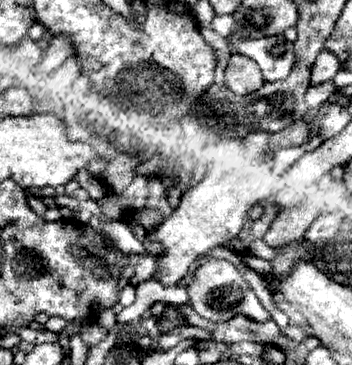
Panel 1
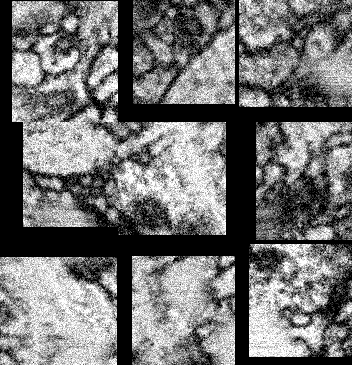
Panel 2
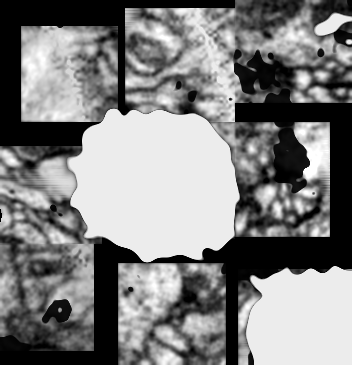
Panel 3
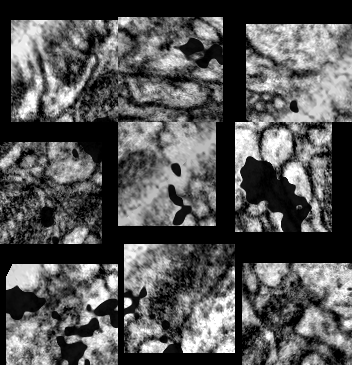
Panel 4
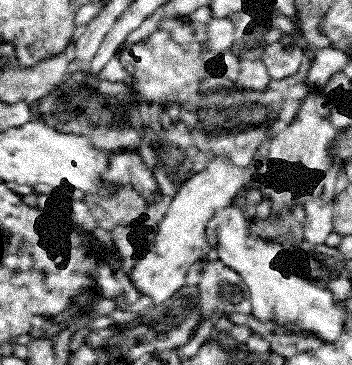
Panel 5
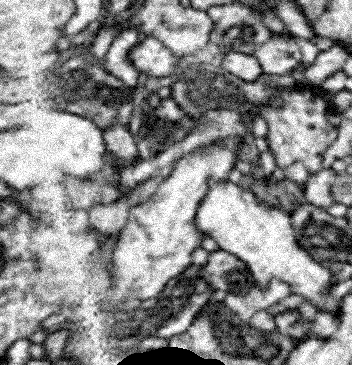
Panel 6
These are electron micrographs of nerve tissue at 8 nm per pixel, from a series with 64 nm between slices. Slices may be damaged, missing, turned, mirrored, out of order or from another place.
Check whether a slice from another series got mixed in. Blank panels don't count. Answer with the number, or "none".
4

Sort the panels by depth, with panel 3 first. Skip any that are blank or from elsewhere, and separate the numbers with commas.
3, 1, 2, 5, 6

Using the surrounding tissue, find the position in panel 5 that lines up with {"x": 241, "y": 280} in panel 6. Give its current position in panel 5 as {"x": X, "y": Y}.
{"x": 241, "y": 296}

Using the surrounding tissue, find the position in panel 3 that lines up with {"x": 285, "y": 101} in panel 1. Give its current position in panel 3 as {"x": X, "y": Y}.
{"x": 18, "y": 326}

